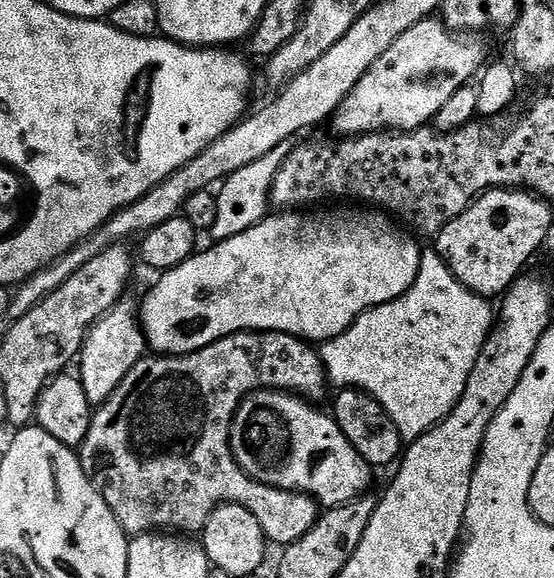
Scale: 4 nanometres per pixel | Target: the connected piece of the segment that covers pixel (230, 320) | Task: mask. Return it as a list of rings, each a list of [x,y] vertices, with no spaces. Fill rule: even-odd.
[[[348,207],[352,209],[328,209],[325,213],[320,211],[276,211],[264,218],[259,223],[249,224],[241,233],[233,235],[229,241],[220,241],[213,249],[197,251],[188,257],[178,267],[167,270],[164,277],[144,297],[144,305],[139,306],[140,326],[144,329],[144,339],[147,348],[153,354],[165,357],[181,357],[187,353],[197,353],[202,347],[210,347],[223,337],[229,337],[235,333],[289,333],[292,337],[298,337],[308,343],[323,343],[332,337],[342,335],[358,320],[368,309],[390,303],[398,299],[412,286],[414,279],[420,270],[422,248],[415,241],[407,228],[401,227],[389,214],[377,211],[372,207]]]

